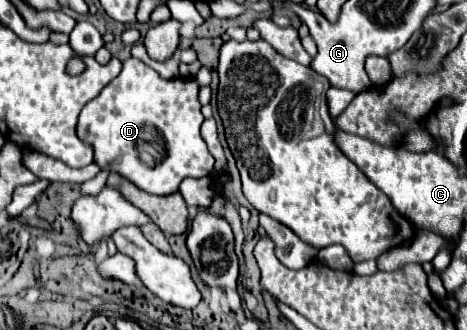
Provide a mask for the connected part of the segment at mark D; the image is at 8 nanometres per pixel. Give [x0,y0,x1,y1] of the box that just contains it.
[77,58,215,196]

